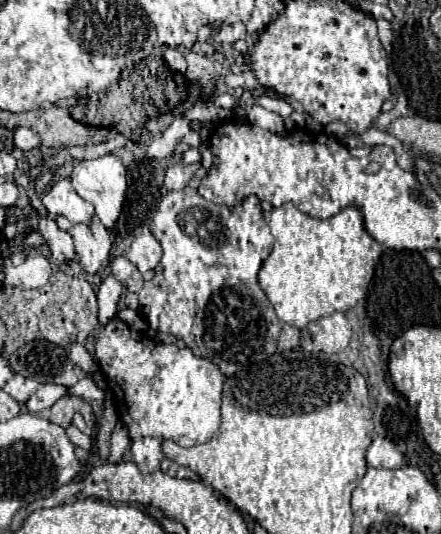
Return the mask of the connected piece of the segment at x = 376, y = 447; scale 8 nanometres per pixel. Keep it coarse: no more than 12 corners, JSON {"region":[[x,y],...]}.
{"region":[[377,436],[367,448],[367,466],[405,464],[395,443]]}

